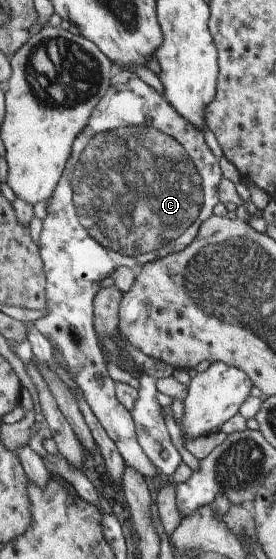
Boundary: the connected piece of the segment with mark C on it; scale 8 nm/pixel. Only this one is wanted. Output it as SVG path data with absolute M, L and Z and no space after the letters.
M125 69L114 72L113 76L111 76L109 90L107 90L107 93L101 98L101 101L97 104L97 106L95 106L95 109L91 112L91 117L88 119L85 129L75 138L75 141L72 145L71 154L69 156L69 159L67 160L67 165L63 170L63 174L61 174L61 179L59 180L57 187L54 189L54 192L52 193L52 196L49 199L49 204L47 206L47 218L43 220L43 230L41 230L41 237L39 240L38 248L40 249L41 261L46 275L46 303L47 308L49 305L49 313L46 316L43 316L43 318L39 318L39 320L36 320L34 322L34 325L40 333L42 333L48 338L48 340L52 340L51 344L56 345L59 348L59 351L61 352L63 359L65 359L67 362L67 367L70 371L69 374L71 374L71 378L75 380L76 386L81 390L82 396L84 400L87 402L87 405L91 408L93 415L97 418L97 420L99 420L101 427L105 430L105 433L109 436L109 439L115 444L115 447L117 448L117 451L121 456L121 459L124 461L124 464L127 467L133 468L136 472L139 472L139 474L141 474L145 479L153 479L153 477L157 476L158 473L161 473L161 471L159 471L155 467L155 464L153 464L153 462L149 461L149 458L145 455L145 452L143 452L142 447L139 445L139 442L136 438L136 427L133 418L131 417L130 411L127 408L125 408L125 406L123 406L121 402L117 401L116 389L114 386L115 382L109 376L109 372L107 371L102 352L98 346L97 339L95 336L96 331L94 330L94 299L99 290L99 282L101 282L101 280L103 280L104 278L108 278L118 267L128 267L137 270L141 265L146 264L147 262L168 256L170 253L177 253L183 251L185 248L187 248L187 246L190 246L191 242L194 242L195 236L198 234L199 228L204 224L205 221L207 221L213 215L212 211L215 209L215 206L220 202L220 199L218 198L218 187L219 184L222 182L223 178L224 177L222 176L220 168L220 161L217 160L217 158L215 158L213 152L211 152L211 150L208 148L204 140L204 134L201 131L196 130L186 119L183 119L181 116L179 116L179 114L167 103L167 100L164 98L164 96L161 93L156 92L155 88L151 87L150 85L147 85L141 78L139 78L139 76L137 76L137 74L134 74L132 71Z

